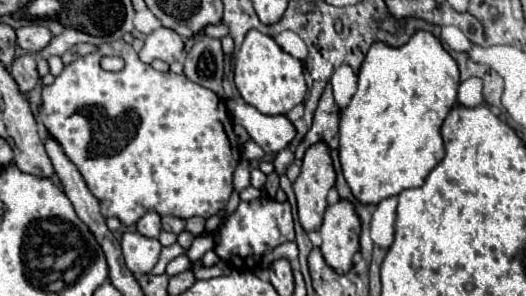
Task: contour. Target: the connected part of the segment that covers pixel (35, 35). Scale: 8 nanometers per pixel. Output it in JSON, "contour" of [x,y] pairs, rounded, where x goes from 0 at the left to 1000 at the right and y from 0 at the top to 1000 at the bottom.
{"contour":[[[51,84],[32,98],[32,152],[55,179],[74,179],[97,139],[97,105],[78,84]]]}

